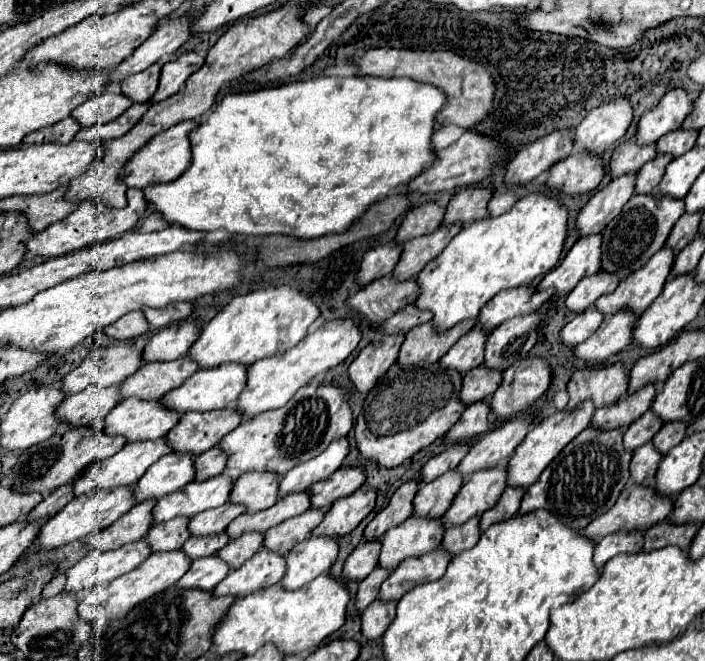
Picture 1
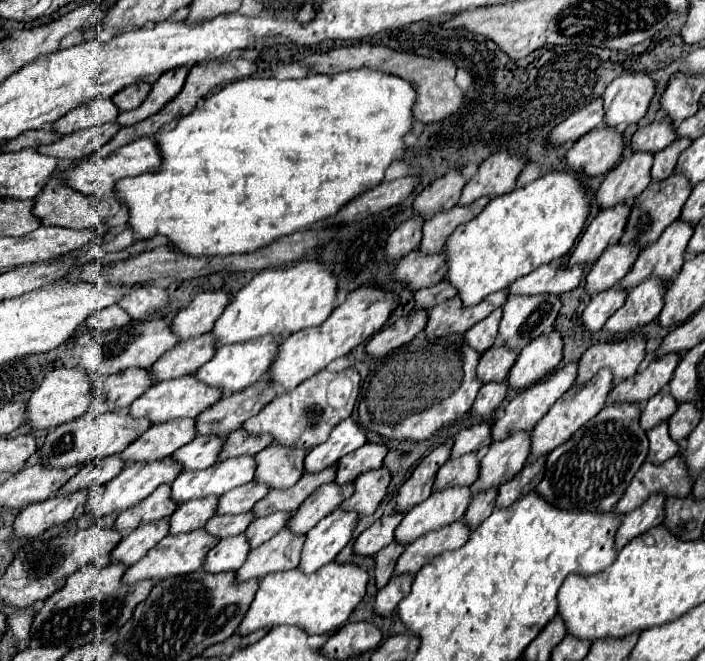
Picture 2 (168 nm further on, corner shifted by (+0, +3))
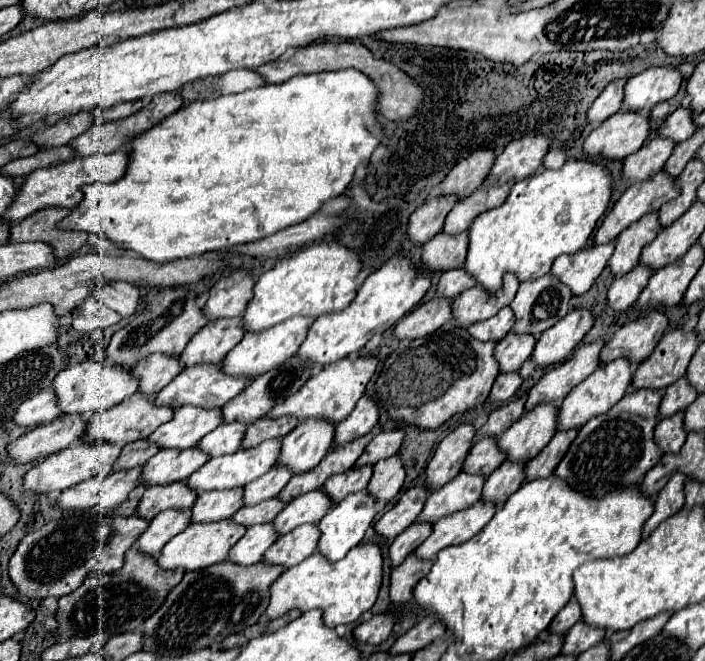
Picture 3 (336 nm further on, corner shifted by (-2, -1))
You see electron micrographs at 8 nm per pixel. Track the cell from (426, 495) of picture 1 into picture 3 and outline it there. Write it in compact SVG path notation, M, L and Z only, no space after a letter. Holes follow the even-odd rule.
M482 437L470 449L462 471L482 473L488 477L502 461L506 461L506 453L498 447L498 439L496 437Z

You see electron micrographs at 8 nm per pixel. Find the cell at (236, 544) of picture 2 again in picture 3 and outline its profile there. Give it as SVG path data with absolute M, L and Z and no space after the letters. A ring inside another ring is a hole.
M260 523L246 531L246 535L230 549L230 561L238 565L254 565L262 561L266 549L280 537L274 523Z

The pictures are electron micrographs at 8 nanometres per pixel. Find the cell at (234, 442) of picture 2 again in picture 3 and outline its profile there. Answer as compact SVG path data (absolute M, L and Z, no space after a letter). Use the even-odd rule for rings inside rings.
M262 417L256 423L248 425L246 437L242 447L256 447L266 439L274 439L274 437L284 437L288 435L294 427L298 425L298 419L294 417L278 417L278 419L270 419L270 417Z

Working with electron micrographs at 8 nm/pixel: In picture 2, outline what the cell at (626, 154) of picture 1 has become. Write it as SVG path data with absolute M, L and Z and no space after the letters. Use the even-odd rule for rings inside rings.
M658 121L646 127L640 127L632 139L630 139L630 147L632 151L644 151L644 153L658 153L664 147L668 147L672 141L676 139L674 127L672 123L666 121Z

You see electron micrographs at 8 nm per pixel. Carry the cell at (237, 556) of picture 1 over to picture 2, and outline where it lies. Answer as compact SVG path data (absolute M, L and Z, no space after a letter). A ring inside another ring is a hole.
M278 511L278 513L266 515L266 517L258 517L258 519L254 519L254 521L248 525L246 533L244 533L244 535L248 537L248 541L250 541L250 547L256 549L256 547L262 545L264 541L272 539L280 529L284 529L288 517L290 517L288 513Z

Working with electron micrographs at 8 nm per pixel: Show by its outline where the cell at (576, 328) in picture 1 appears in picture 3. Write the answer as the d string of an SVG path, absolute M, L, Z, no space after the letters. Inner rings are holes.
M636 265L626 275L620 275L614 279L614 283L608 289L608 303L614 311L626 311L634 301L640 297L642 289L646 287L648 279L652 277L652 269L646 265Z

